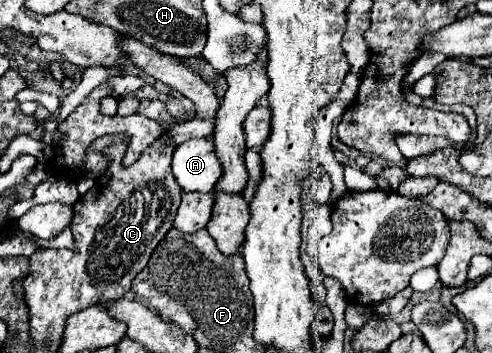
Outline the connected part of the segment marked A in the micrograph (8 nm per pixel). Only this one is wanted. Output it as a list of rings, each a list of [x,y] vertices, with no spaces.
[[[190,139],[174,151],[172,171],[182,191],[208,193],[222,175],[212,139]]]

